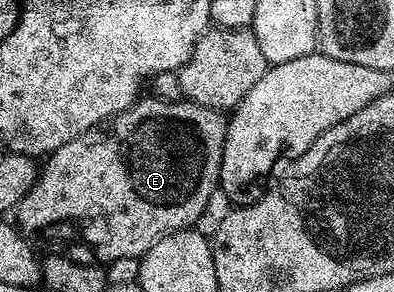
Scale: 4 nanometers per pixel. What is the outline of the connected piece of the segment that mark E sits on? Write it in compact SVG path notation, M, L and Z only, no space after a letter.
M145 97L135 101L124 111L112 115L107 121L100 121L97 125L93 125L91 129L84 131L84 135L76 135L76 139L68 139L64 147L60 147L55 153L45 158L46 166L44 164L41 166L38 180L24 195L24 199L16 210L16 216L18 216L16 225L23 234L35 233L36 236L47 237L50 241L83 241L84 244L94 248L95 255L99 257L95 258L99 262L109 263L125 257L141 258L142 254L148 251L148 247L152 247L152 243L160 240L165 233L174 233L177 229L197 226L200 211L204 211L204 203L208 203L208 195L212 195L212 191L219 188L218 172L224 151L227 118L219 110L197 105L194 101L185 99L161 101L158 97Z

